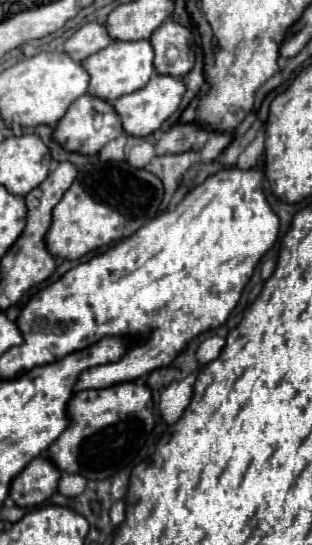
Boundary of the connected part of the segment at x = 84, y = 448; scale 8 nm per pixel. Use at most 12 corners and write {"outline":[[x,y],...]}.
{"outline":[[124,381],[68,403],[48,457],[112,479],[150,437],[152,391]]}

